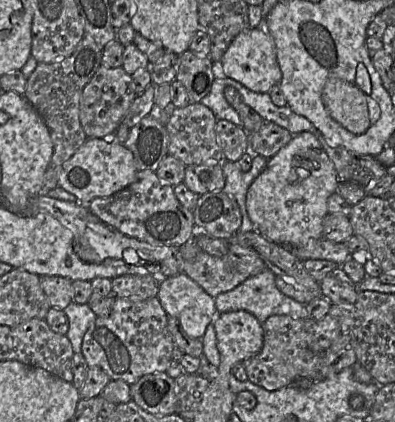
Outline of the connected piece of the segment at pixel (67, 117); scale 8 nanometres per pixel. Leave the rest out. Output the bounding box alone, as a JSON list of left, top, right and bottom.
[23,35,102,192]

